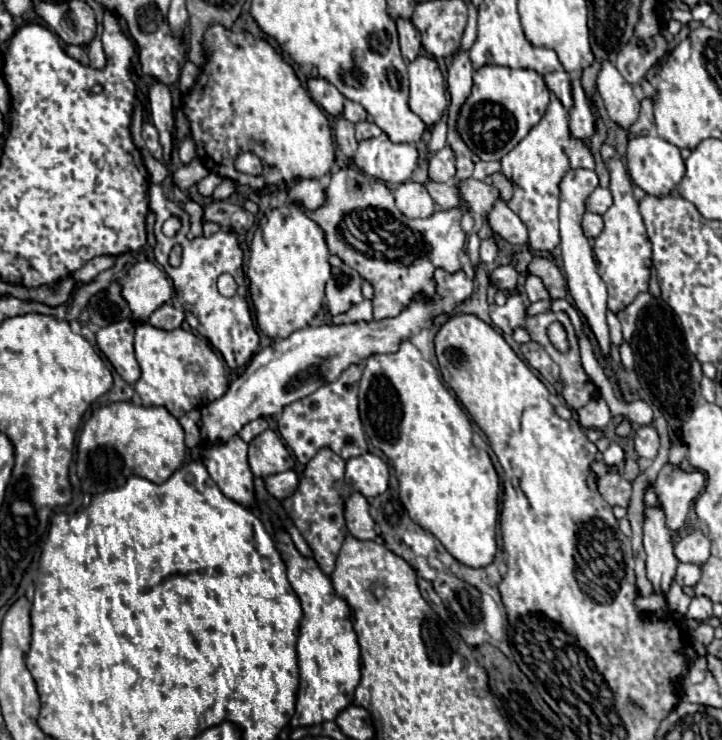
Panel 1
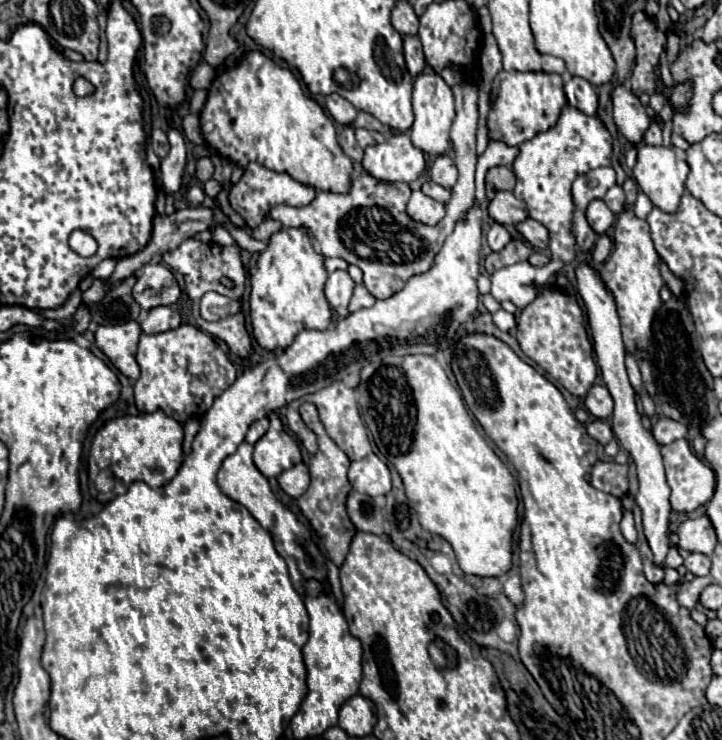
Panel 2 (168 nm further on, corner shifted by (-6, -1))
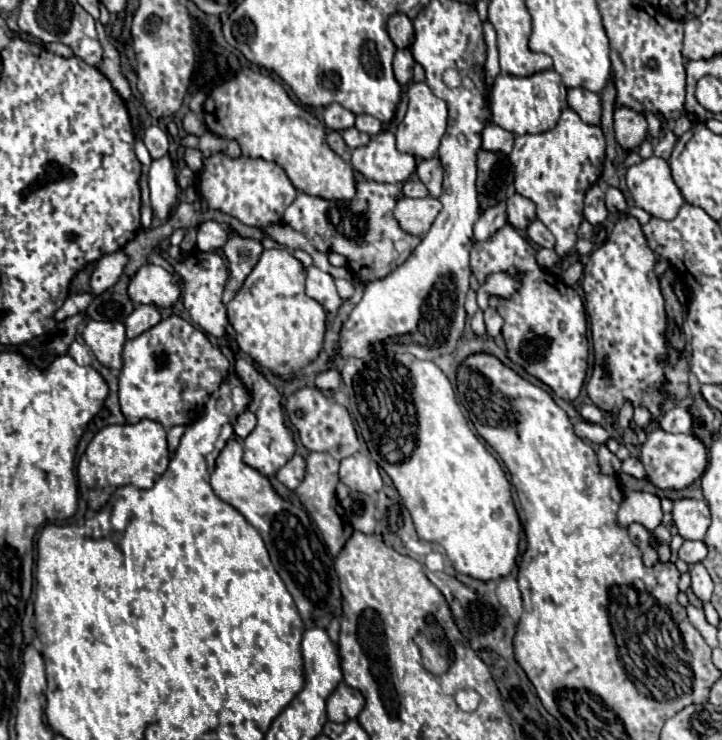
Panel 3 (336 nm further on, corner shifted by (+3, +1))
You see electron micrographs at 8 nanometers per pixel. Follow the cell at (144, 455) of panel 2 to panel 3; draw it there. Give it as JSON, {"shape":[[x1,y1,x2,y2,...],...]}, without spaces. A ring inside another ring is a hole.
{"shape":[[142,419,138,423,124,423,124,425,106,425,100,429,90,445,84,451,84,459,88,461,86,471,80,471,80,487,82,491,92,491,88,499,90,507,98,511,110,491,122,485,134,485,138,489,150,489,166,471,168,467,168,443,166,443,166,429,152,419]]}

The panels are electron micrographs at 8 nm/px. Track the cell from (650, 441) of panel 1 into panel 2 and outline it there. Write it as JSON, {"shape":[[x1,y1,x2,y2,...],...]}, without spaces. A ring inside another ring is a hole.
{"shape":[[661,417,655,425,653,425,653,437,659,445,667,445,673,443,681,437,687,437,687,425,673,421,669,417]]}

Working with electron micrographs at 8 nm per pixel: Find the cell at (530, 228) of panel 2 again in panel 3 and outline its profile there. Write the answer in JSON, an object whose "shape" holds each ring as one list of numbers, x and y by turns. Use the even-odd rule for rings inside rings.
{"shape":[[538,219,532,221,528,225,526,233,528,233,528,237,530,237,532,243,536,243,540,247,546,247,546,249,552,249,554,247,554,235,546,229,546,225,542,221,538,221]]}

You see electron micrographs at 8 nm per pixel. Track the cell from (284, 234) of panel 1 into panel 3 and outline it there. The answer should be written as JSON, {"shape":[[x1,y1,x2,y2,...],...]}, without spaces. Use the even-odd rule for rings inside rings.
{"shape":[[264,249,256,267,246,277,242,289,228,303,228,319,236,331,236,343,238,343,240,351,250,355,258,365,262,365,282,377,288,377,290,371,298,371,298,369,306,367,308,363,312,363,320,355,322,343,324,343,326,311,318,301,314,301,306,295,304,283,306,283,306,269,294,257,292,251]]}

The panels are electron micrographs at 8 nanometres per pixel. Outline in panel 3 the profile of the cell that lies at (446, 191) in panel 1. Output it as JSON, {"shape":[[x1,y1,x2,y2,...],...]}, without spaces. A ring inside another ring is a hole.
{"shape":[[408,181,408,183,404,183,402,193,406,193,406,197,428,197,428,189,420,181]]}

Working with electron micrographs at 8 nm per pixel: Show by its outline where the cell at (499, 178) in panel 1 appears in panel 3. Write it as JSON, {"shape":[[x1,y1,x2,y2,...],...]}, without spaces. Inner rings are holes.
{"shape":[[478,151,478,199,480,205,496,205,506,197,514,181,514,171,506,155]]}

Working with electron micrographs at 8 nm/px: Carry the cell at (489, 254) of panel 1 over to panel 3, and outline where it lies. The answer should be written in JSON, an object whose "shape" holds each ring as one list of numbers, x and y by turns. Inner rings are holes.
{"shape":[[498,203,496,207,490,207,480,215,480,219,474,225,474,237,476,241,488,241,504,225,506,225,504,203]]}

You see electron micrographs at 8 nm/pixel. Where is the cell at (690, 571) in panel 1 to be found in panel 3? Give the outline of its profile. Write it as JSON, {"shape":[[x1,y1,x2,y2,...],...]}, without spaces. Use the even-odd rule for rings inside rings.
{"shape":[[684,541,682,547,678,549,678,557,682,561,686,561,688,565,696,565,700,561,704,561,706,557,706,545,702,541]]}

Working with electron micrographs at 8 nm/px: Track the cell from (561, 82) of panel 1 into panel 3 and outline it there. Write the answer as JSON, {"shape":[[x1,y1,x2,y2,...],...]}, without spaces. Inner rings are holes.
{"shape":[[572,87,568,89,568,105,580,115,580,119,588,125,600,123,600,95,592,93,584,87]]}

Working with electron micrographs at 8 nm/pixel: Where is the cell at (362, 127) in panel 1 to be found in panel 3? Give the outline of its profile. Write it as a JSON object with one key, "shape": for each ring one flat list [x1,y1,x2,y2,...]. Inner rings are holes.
{"shape":[[356,127,344,129,344,131,342,131,342,137,344,137,344,141,348,143,348,147,350,147,350,149,356,149,356,147,360,147,360,145,366,145,366,143,370,141,370,137,368,137,366,133,358,131]]}

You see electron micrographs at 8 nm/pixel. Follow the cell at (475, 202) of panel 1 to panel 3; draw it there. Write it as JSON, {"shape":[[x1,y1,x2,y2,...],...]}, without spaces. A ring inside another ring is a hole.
{"shape":[[518,193,506,197,506,213,508,213,508,223,520,231,524,231,528,223,536,219,534,203]]}

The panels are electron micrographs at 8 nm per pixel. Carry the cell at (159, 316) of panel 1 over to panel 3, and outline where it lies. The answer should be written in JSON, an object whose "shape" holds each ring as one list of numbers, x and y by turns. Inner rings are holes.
{"shape":[[138,305,138,307,128,315,128,319,124,321,124,325,126,325,126,337,132,339,132,337,136,337,136,335,148,331,150,327,158,325,160,319,162,319,162,317,160,317,160,313,158,313,158,309,156,309,154,305]]}

